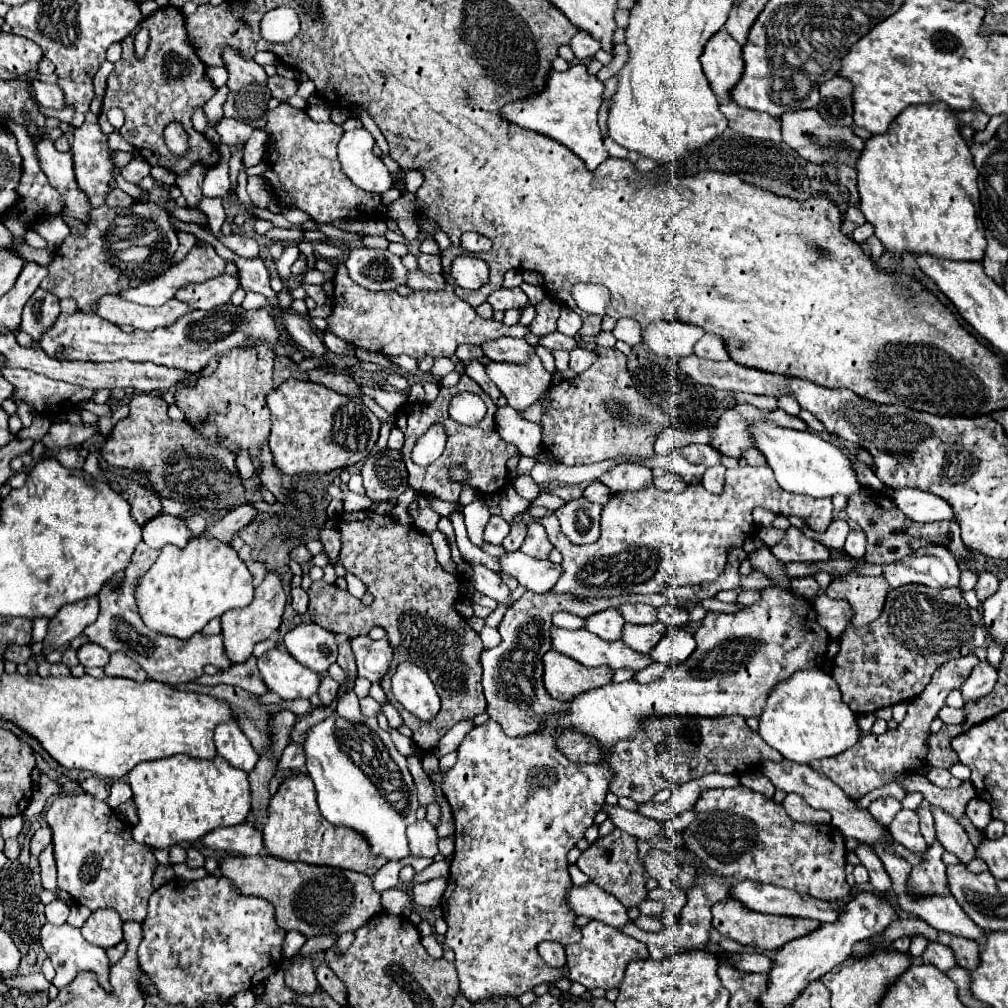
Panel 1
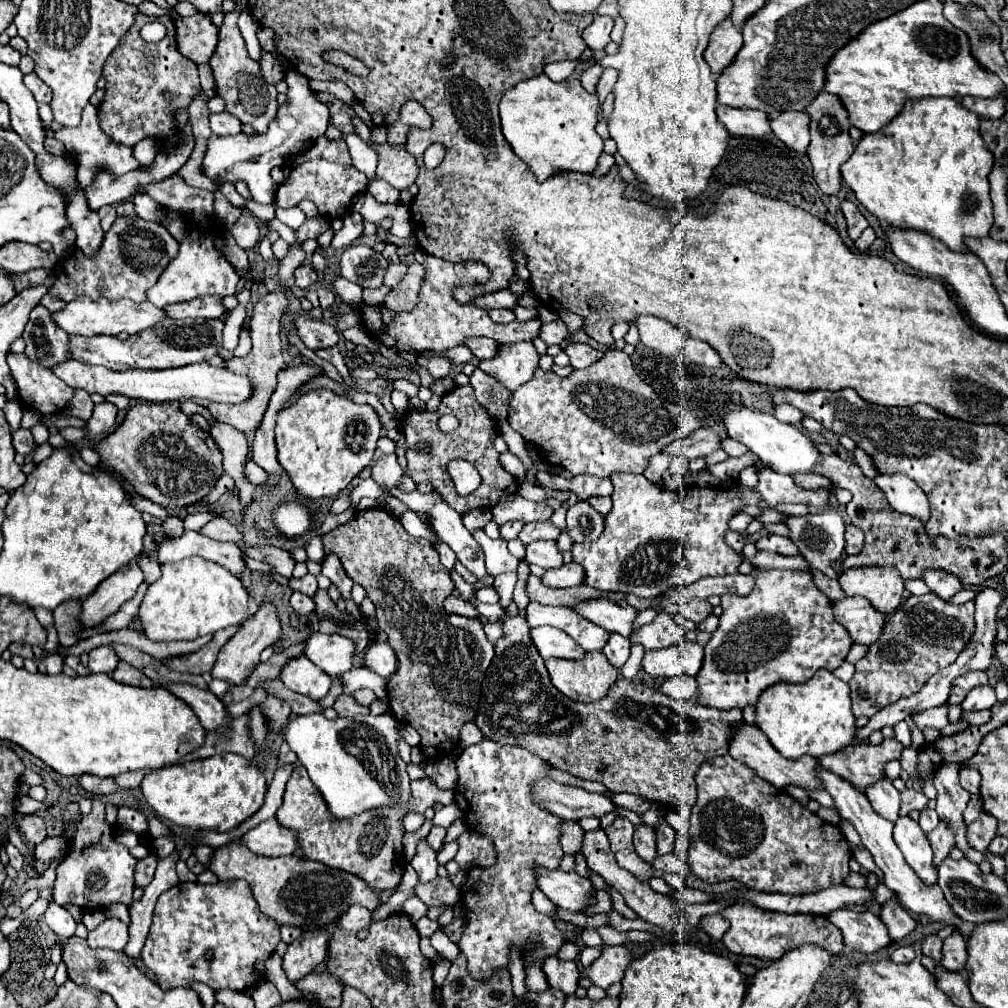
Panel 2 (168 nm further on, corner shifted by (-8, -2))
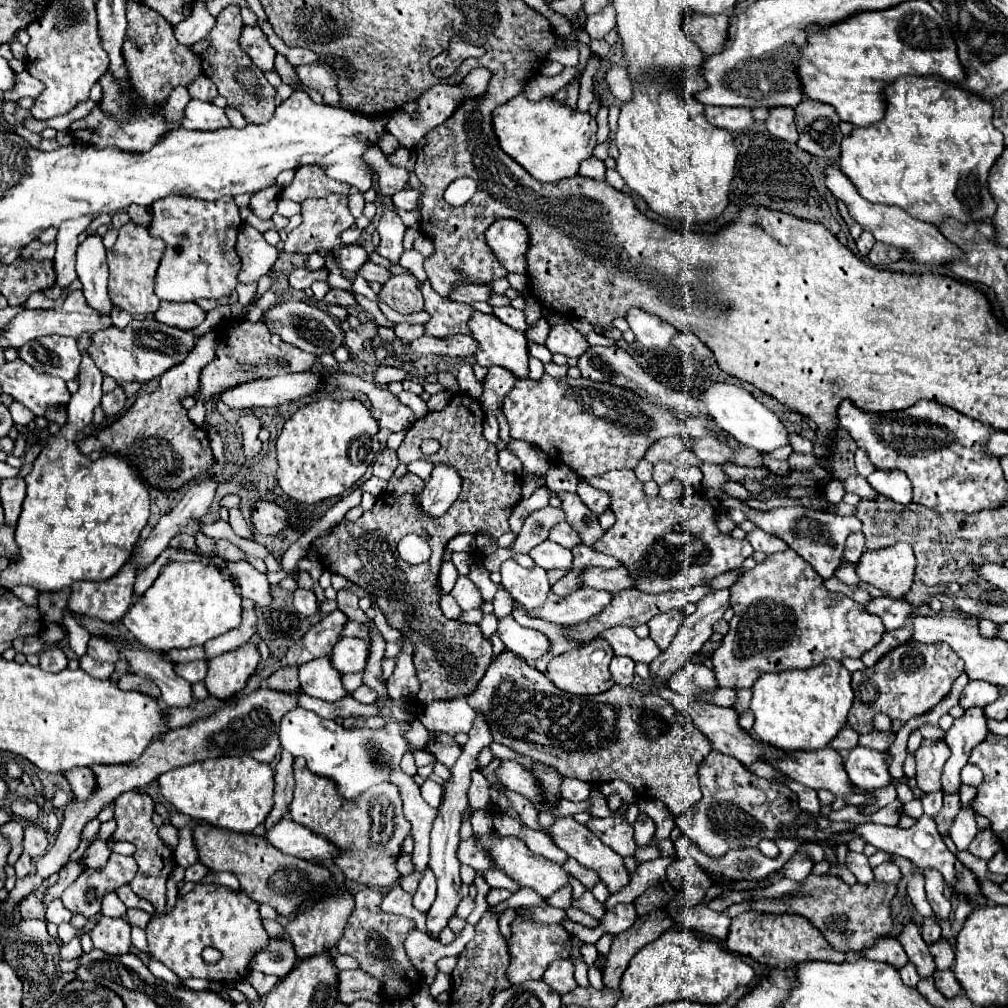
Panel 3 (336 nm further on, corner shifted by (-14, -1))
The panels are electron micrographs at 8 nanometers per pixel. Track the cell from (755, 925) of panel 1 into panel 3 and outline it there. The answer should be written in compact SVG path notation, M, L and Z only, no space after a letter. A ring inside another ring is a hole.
M745 911L737 915L731 923L731 931L727 937L727 947L733 953L741 953L745 957L755 959L761 965L773 967L773 969L785 969L793 963L803 961L831 961L831 963L843 963L845 955L831 949L831 945L823 939L823 935L801 915L763 915L755 911Z

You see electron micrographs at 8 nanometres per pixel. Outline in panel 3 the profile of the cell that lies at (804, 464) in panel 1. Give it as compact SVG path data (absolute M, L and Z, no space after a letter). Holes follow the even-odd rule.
M715 383L711 387L705 389L705 393L701 393L701 403L705 405L707 415L713 417L713 421L727 431L731 437L735 437L741 445L753 447L757 451L767 451L771 453L777 447L787 445L787 429L783 427L783 423L777 419L777 415L773 411L769 411L765 405L761 405L749 391L737 387L737 385L729 385L729 383Z

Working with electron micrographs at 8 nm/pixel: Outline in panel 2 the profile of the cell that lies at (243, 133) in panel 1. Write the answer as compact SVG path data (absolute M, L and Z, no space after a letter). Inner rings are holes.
M229 112L211 114L209 120L211 120L211 130L217 136L235 136L235 134L241 134L241 120L237 120Z

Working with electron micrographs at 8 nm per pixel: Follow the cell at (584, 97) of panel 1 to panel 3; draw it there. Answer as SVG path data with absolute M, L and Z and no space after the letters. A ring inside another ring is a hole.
M519 93L493 111L491 125L495 127L499 147L541 183L553 183L577 175L579 163L589 159L597 145L595 117L579 113L577 109L573 111L555 99L531 103Z

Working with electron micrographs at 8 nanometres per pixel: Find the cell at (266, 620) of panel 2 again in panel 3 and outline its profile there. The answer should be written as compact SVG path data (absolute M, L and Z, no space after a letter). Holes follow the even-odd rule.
M251 643L231 653L223 653L217 655L215 659L209 659L209 669L205 677L205 687L209 691L209 697L225 701L235 693L243 691L247 679L253 675L259 661L261 657L257 653L257 647Z

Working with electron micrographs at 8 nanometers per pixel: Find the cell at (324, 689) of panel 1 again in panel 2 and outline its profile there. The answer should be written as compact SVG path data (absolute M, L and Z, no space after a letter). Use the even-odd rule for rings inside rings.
M341 694L341 696L335 700L333 708L335 708L335 712L337 712L339 716L355 716L355 714L361 714L361 712L363 712L363 706L359 706L353 696L345 696L345 694Z

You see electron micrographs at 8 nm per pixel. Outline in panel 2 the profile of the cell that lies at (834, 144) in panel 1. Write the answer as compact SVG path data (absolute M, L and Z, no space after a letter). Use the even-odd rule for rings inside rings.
M781 112L779 118L771 120L773 134L797 152L809 148L809 114L805 112Z

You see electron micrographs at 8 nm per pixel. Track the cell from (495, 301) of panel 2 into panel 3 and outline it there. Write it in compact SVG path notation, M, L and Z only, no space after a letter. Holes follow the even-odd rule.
M461 283L457 285L447 299L459 301L459 303L473 303L473 301L489 301L489 287L487 285L475 285L475 283Z

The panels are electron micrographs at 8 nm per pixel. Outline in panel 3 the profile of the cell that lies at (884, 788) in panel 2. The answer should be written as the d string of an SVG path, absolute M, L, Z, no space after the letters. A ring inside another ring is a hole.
M853 747L851 753L845 759L847 775L851 775L851 783L855 783L861 789L877 791L881 787L887 787L891 783L891 775L887 771L887 753L875 751L867 747Z

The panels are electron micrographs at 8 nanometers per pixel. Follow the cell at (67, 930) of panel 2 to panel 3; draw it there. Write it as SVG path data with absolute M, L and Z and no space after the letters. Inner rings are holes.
M53 899L53 901L47 905L47 921L55 923L55 925L61 925L61 923L69 923L71 917L73 917L73 915L63 907L61 899Z

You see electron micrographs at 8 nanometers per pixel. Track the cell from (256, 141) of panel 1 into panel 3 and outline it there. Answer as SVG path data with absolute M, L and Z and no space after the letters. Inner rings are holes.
M269 187L269 189L263 189L263 191L255 193L251 197L251 203L249 203L251 211L259 219L271 219L271 215L277 209L277 195L279 195L279 189L277 187Z

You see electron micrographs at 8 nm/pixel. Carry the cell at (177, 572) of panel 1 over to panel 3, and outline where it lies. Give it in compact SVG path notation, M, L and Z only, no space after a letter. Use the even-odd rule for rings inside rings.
M187 561L187 563L169 563L161 569L155 583L141 595L141 599L131 605L131 609L121 619L123 625L133 633L133 637L151 651L167 653L171 649L187 649L195 645L205 645L209 639L215 639L241 623L241 595L239 587L235 587L233 579L203 561Z

